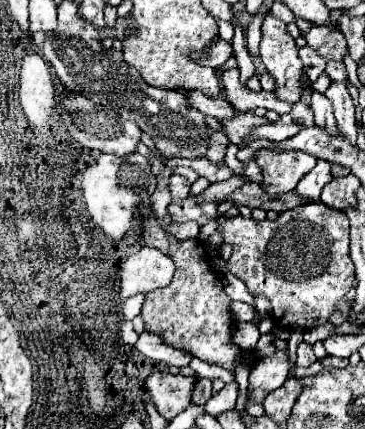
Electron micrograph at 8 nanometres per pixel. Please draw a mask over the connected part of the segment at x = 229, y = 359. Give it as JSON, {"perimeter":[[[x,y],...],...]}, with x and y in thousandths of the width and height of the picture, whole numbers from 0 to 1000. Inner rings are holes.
{"perimeter":[[[416,492],[395,497],[384,571],[427,576],[444,590],[460,590],[471,608],[482,608],[477,655],[449,674],[427,674],[395,697],[384,730],[395,748],[395,772],[433,781],[455,804],[493,809],[499,818],[515,818],[553,841],[592,846],[619,860],[641,860],[647,846],[668,846],[674,855],[685,855],[685,841],[663,832],[663,814],[636,800],[630,692],[614,683],[608,650],[597,650],[597,641],[575,627],[559,571],[542,557],[488,566],[482,562],[488,557],[438,524]]]}

